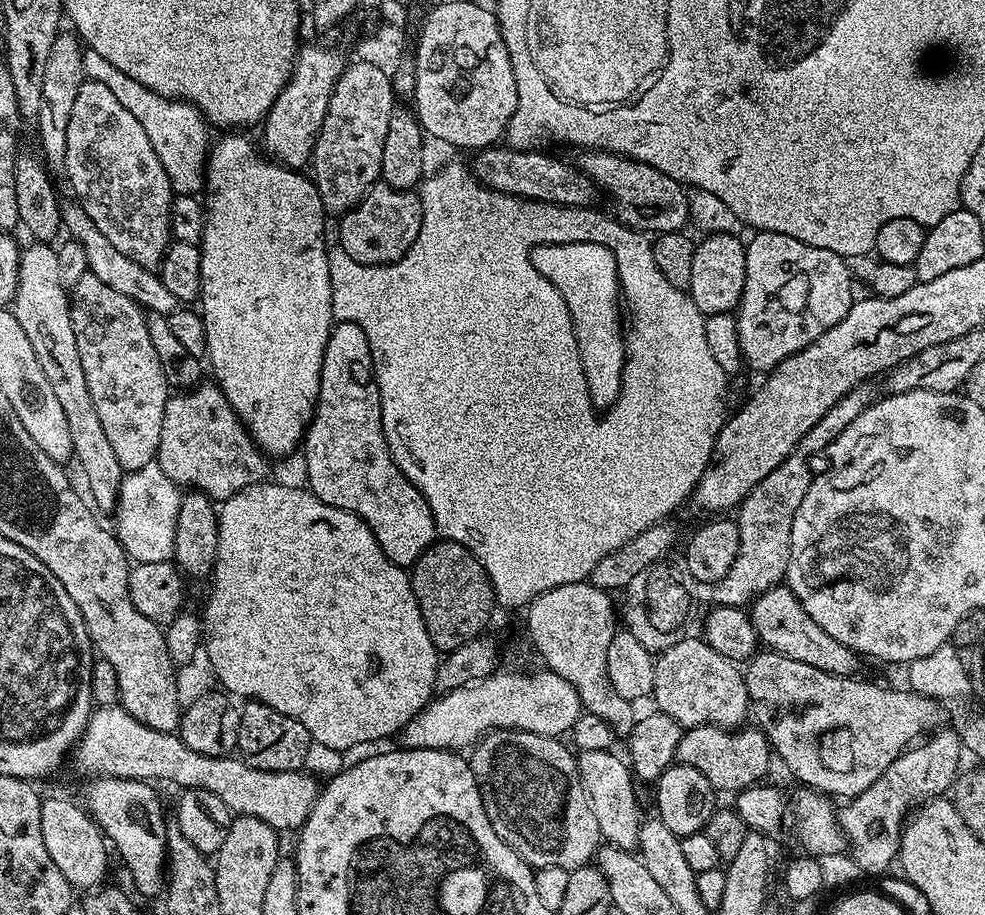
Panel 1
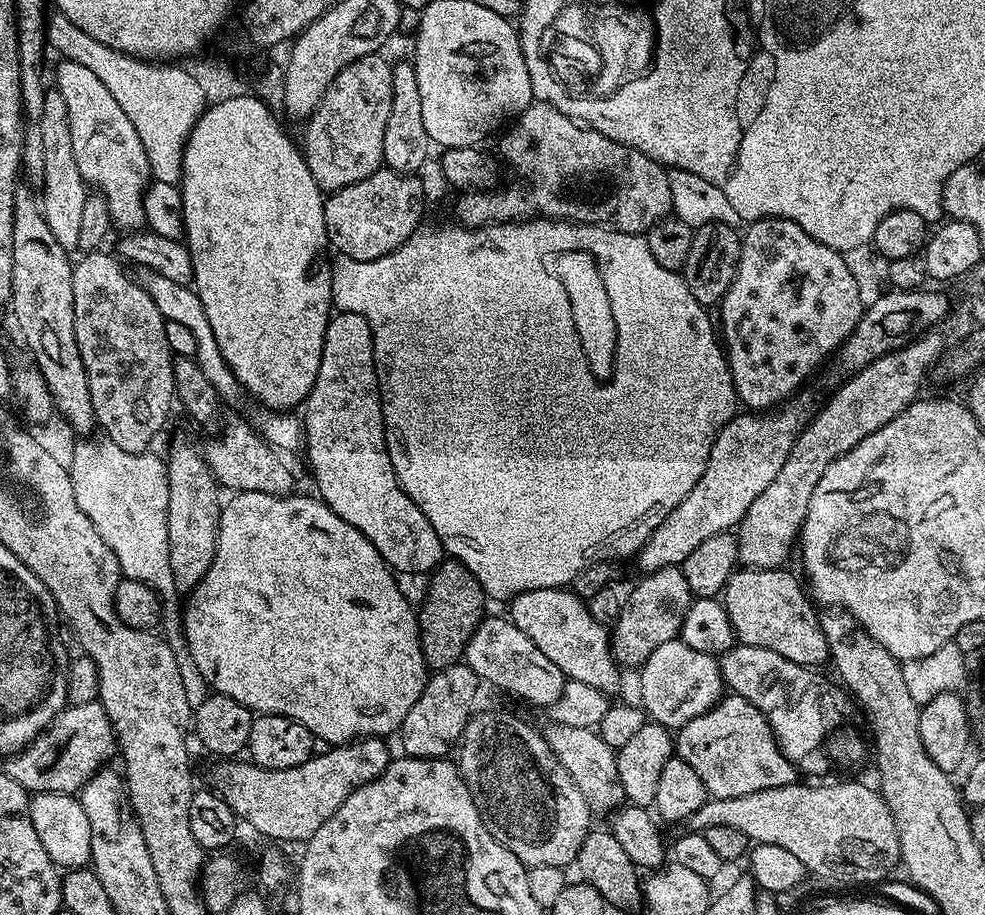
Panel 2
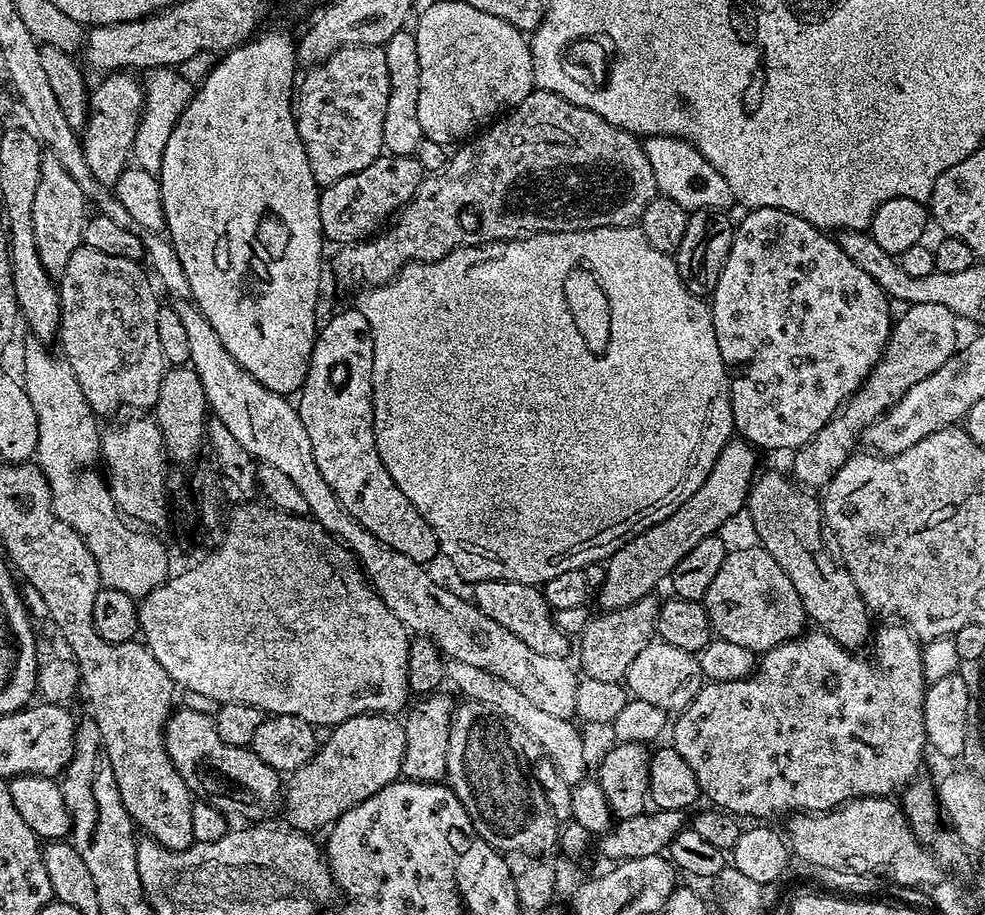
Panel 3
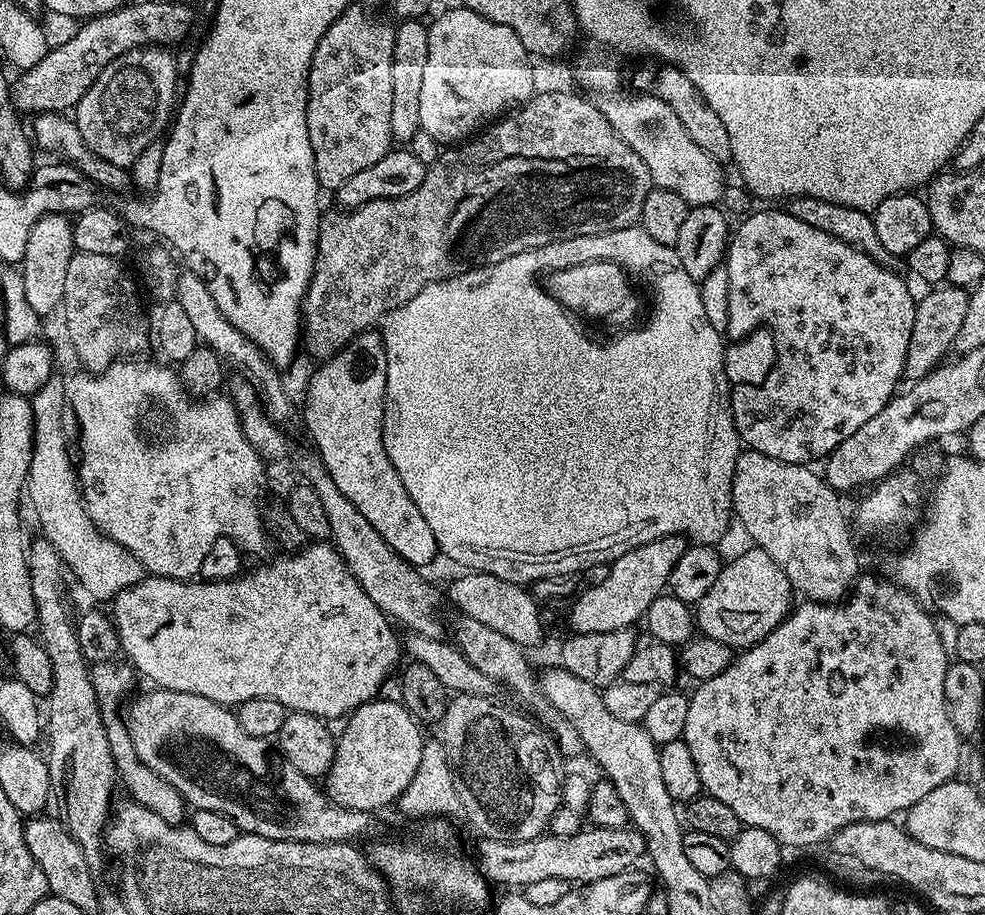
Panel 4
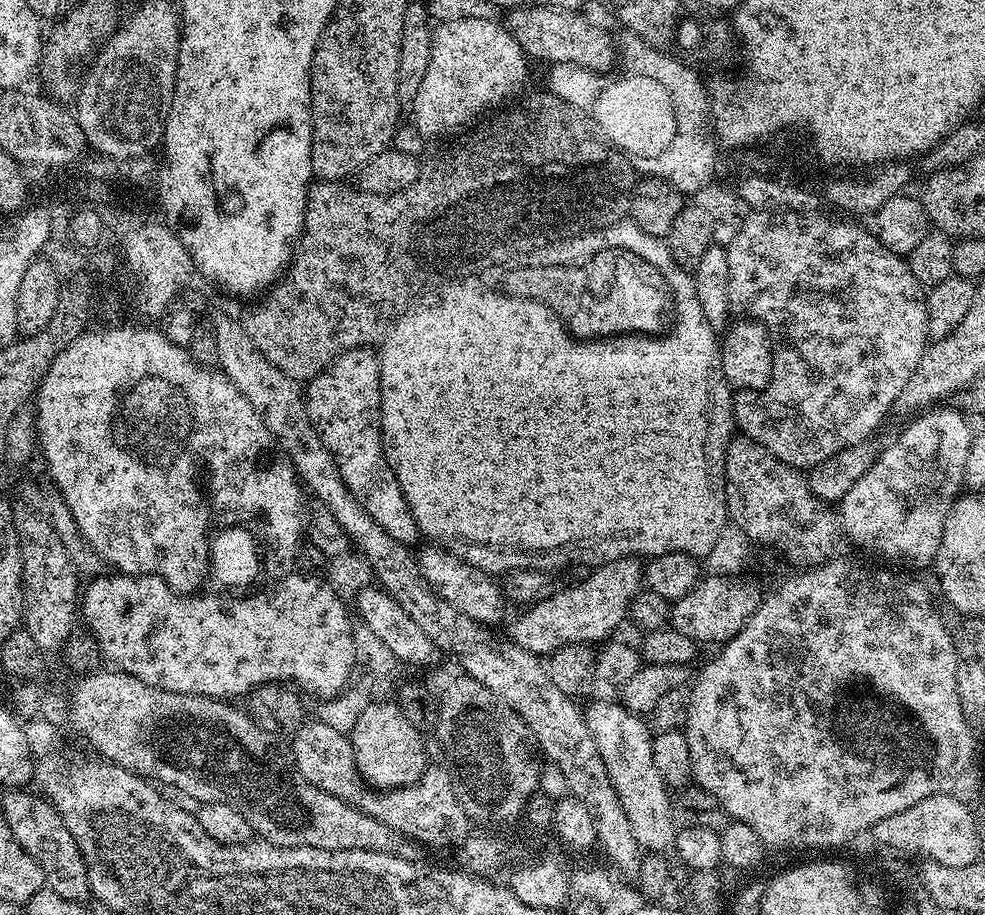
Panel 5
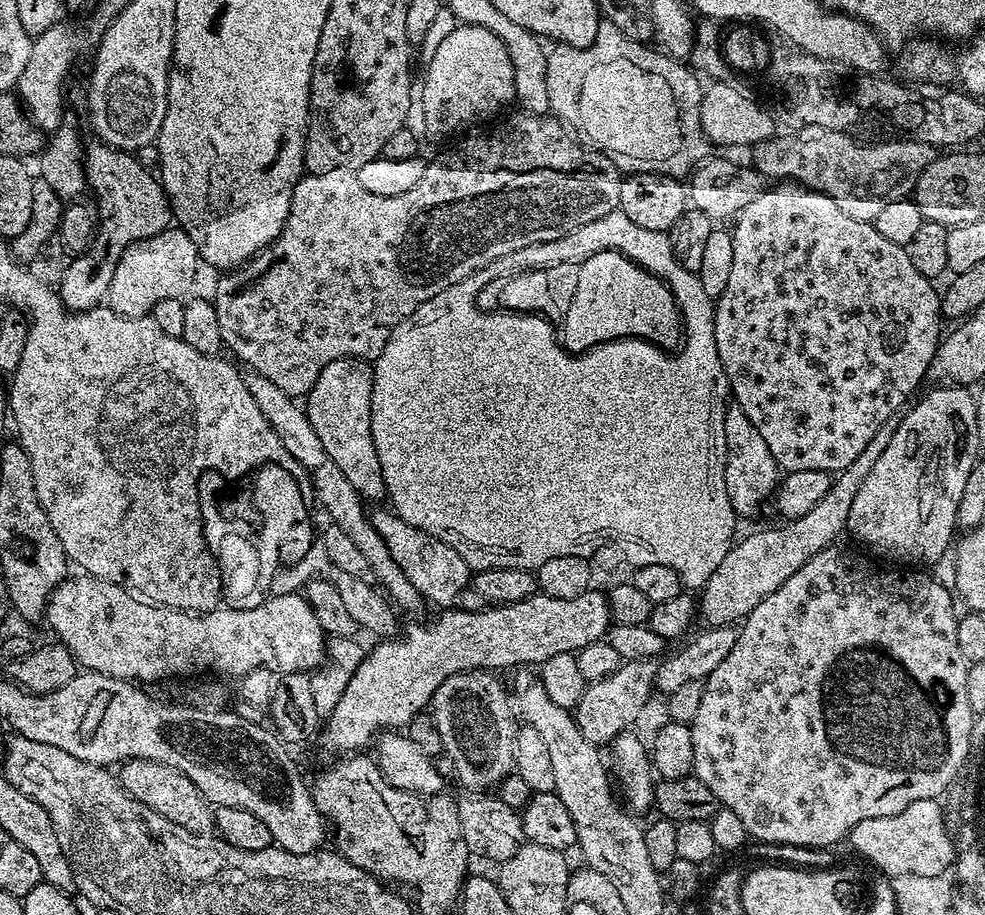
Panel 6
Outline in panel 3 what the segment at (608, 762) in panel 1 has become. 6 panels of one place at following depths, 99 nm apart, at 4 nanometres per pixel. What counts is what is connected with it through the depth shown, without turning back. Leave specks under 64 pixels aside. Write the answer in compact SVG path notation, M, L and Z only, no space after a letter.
M453 661L448 668L449 681L465 695L471 703L486 707L499 713L512 722L517 722L530 738L542 746L546 755L554 762L559 776L570 786L585 781L586 774L586 748L579 730L572 720L557 718L554 714L544 713L526 694L511 686L510 682L503 681L496 674L481 670L478 666L467 665Z

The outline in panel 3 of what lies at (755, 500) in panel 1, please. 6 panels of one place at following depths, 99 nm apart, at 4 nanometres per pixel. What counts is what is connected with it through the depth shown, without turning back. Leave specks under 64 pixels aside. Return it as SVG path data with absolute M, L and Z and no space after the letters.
M922 302L907 305L903 311L895 321L888 345L884 348L884 355L872 368L872 373L863 386L843 404L830 423L822 426L820 433L811 442L793 455L796 457L792 460L791 475L797 485L808 490L827 488L834 474L838 474L840 467L857 451L856 443L861 443L864 431L880 416L889 412L906 394L906 390L910 390L910 386L918 386L922 378L930 378L930 374L934 374L938 366L956 355L958 317L946 310L946 306Z

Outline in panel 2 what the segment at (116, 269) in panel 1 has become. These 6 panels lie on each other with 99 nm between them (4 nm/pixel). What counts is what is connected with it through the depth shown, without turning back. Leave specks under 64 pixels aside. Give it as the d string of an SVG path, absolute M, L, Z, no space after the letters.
M141 268L137 271L136 281L146 290L150 298L154 299L164 320L179 322L182 326L189 327L195 340L196 355L194 359L196 364L210 381L210 384L214 386L220 400L228 403L236 401L240 396L243 397L243 388L225 359L222 358L221 348L218 346L217 339L214 338L210 322L206 322L205 307L202 306L201 299L198 298L195 289L191 285L171 281L170 278L163 277L162 274L150 271L148 268Z

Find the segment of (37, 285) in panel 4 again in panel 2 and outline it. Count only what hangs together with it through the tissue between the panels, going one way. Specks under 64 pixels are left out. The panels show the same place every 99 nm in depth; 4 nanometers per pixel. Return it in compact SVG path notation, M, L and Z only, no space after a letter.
M57 90L45 91L39 126L42 130L42 184L38 188L40 209L44 211L46 226L50 226L50 234L58 238L62 247L76 250L78 249L78 233L82 227L82 210L86 206L90 188L79 173L77 163L74 162L66 103Z

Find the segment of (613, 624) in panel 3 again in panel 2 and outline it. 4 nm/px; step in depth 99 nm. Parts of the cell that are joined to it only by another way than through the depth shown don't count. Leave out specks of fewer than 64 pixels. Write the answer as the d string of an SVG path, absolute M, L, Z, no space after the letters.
M683 567L659 568L639 578L641 580L629 594L628 601L616 620L616 632L614 628L611 637L612 655L615 656L617 665L632 670L639 669L646 658L650 658L650 654L654 654L654 650L662 646L662 642L670 642L679 637L686 610L694 599L690 586L686 586Z

